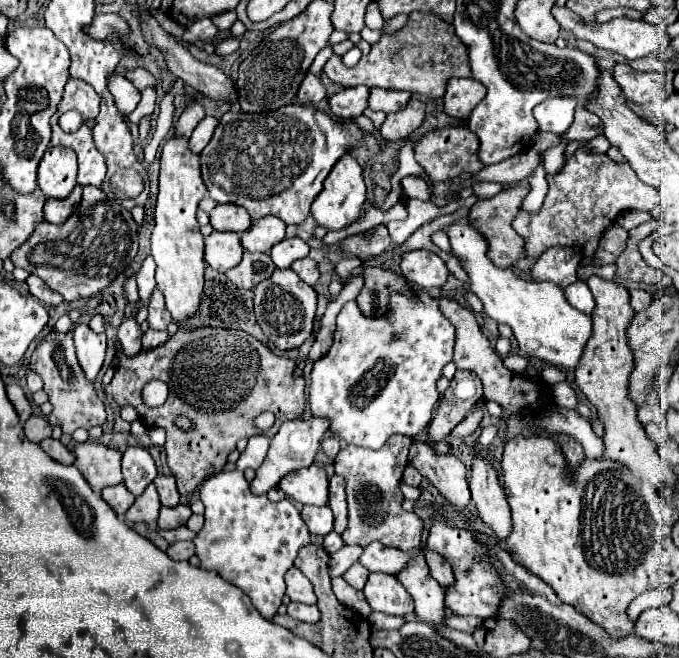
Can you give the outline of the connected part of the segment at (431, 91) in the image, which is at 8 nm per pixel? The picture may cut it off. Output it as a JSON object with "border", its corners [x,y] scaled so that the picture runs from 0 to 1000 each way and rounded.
{"border":[[[608,18],[602,21],[602,30],[591,46],[573,55],[561,55],[561,61],[549,67],[546,79],[541,85],[532,85],[532,91],[520,103],[511,103],[502,94],[502,85],[487,85],[476,106],[493,128],[499,128],[499,122],[508,122],[502,125],[505,134],[538,128],[541,134],[599,137],[605,143],[652,149],[658,125],[664,122],[664,100],[667,100],[667,116],[679,119],[694,116],[688,70],[670,52],[667,36],[655,33],[641,21]]]}

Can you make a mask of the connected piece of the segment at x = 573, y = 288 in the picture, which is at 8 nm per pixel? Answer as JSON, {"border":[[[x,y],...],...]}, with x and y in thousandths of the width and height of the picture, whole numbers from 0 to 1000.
{"border":[[[850,426],[847,432],[838,432],[832,438],[832,450],[835,456],[841,456],[841,462],[847,462],[847,468],[853,468],[853,474],[862,474],[862,477],[873,477],[876,471],[876,453],[870,447],[870,441],[865,438],[862,429]]]}

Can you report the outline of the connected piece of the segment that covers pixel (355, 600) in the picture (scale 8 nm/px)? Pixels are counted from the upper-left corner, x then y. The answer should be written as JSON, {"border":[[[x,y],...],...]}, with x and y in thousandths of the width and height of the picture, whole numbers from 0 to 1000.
{"border":[[[490,878],[490,900],[493,900],[496,912],[499,912],[505,921],[523,927],[523,930],[532,933],[532,936],[543,936],[543,933],[546,933],[546,924],[543,924],[543,918],[541,918],[535,900],[532,900],[532,897],[523,897],[520,891],[514,891],[505,878]]]}

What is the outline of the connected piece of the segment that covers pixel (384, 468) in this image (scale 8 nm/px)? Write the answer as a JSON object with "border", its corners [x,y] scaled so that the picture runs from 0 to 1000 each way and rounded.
{"border":[[[582,660],[564,681],[543,684],[511,675],[499,684],[493,696],[493,717],[508,723],[511,729],[511,763],[514,763],[514,799],[505,809],[508,827],[541,830],[549,821],[558,821],[567,830],[608,836],[620,833],[620,805],[623,793],[608,778],[594,778],[591,763],[594,751],[588,745],[588,733],[594,723],[594,711],[599,708],[605,666]]]}

